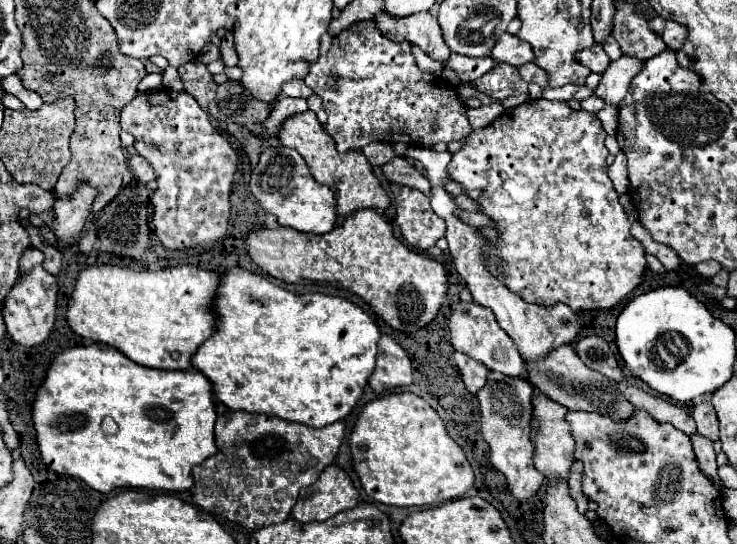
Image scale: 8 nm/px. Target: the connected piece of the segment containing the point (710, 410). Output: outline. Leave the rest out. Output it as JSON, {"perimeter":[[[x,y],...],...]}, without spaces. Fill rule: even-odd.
{"perimeter":[[[708,400],[696,402],[694,408],[692,408],[692,418],[696,420],[696,426],[698,426],[698,432],[700,434],[708,436],[714,442],[720,438],[718,416],[716,416],[716,410],[714,410],[712,402],[708,402]]]}

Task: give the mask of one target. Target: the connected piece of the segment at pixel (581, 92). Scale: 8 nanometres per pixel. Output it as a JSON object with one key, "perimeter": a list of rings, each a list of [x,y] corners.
{"perimeter":[[[564,86],[564,88],[547,88],[542,92],[542,98],[551,101],[564,101],[568,100],[584,100],[592,94],[592,90],[588,90],[586,86]]]}

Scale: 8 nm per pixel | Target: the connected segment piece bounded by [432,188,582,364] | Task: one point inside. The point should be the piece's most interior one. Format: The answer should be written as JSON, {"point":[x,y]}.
{"point":[537,330]}

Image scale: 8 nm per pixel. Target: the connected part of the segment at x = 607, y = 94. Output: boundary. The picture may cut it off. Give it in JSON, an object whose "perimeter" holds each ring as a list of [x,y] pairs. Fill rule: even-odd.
{"perimeter":[[[620,56],[618,60],[610,62],[610,66],[602,74],[598,90],[594,94],[598,94],[600,98],[604,98],[606,104],[618,106],[620,100],[628,94],[628,84],[638,74],[638,70],[642,68],[642,64],[644,64],[644,60],[630,58],[630,56]]]}

